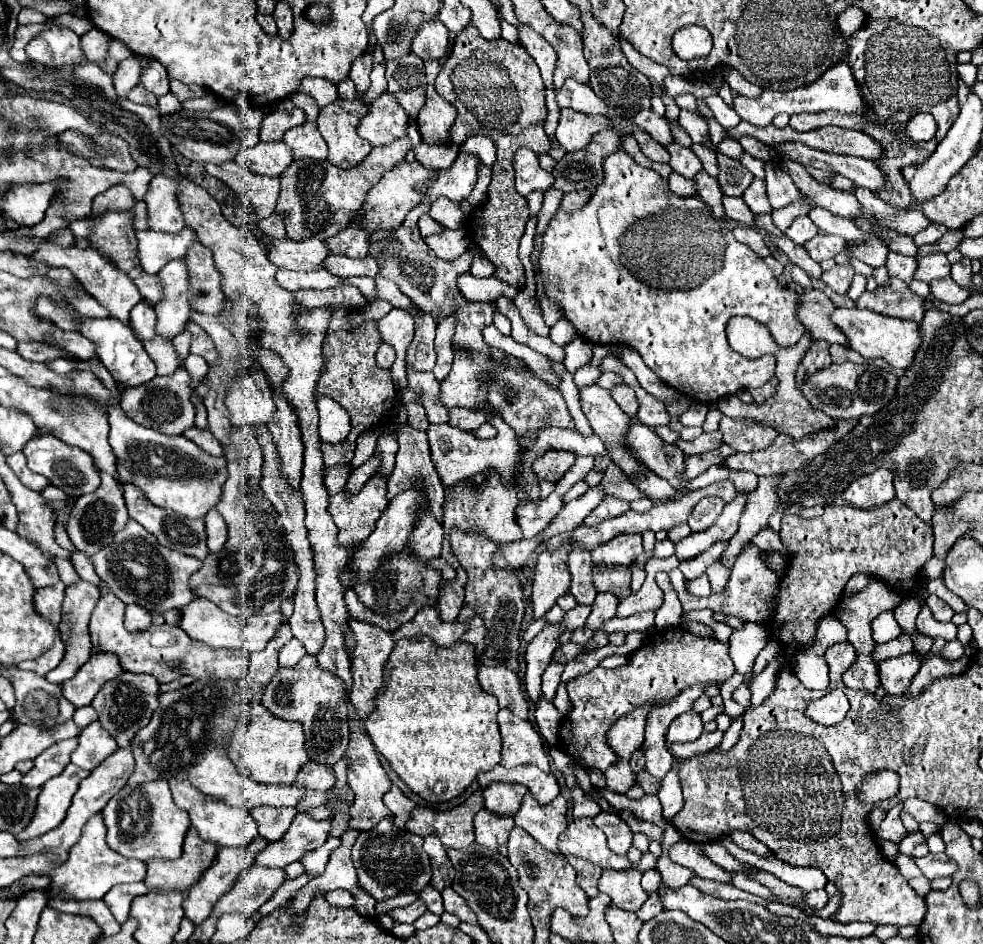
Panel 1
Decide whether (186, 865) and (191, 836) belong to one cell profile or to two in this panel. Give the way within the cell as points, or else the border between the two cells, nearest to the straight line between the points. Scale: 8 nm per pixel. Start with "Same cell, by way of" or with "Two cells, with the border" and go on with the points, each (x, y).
Same cell, by way of (188, 865)

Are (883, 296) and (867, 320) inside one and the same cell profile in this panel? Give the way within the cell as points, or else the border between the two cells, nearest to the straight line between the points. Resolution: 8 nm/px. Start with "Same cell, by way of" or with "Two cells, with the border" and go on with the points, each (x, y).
Two cells, with the border (855, 306), (858, 309), (867, 309), (886, 316)

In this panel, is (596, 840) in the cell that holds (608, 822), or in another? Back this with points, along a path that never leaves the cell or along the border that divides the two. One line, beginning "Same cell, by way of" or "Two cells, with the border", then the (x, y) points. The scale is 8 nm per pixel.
Two cells, with the border (593, 820), (594, 825), (596, 825), (596, 827), (598, 827), (600, 831), (603, 831), (606, 834), (608, 847), (614, 853), (627, 855)

